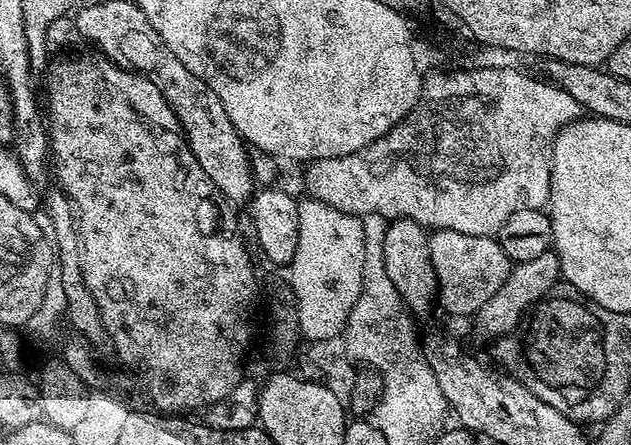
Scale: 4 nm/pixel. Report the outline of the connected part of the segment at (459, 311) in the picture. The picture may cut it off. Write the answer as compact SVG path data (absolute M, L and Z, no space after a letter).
M437 231L430 236L429 253L435 276L439 282L438 302L440 304L443 302L444 309L451 315L474 316L495 296L497 291L501 289L501 285L505 285L513 266L510 257L501 249L498 238L489 235Z

